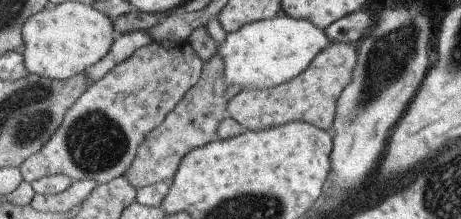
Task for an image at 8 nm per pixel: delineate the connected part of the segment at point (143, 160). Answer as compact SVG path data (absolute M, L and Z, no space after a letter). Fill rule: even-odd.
M217 50L205 64L203 80L183 98L183 102L179 102L179 106L167 116L167 122L163 122L163 126L159 126L159 130L155 130L155 134L151 134L139 148L139 158L135 160L135 166L127 170L127 182L131 182L135 190L173 182L175 176L179 176L179 168L183 166L187 154L217 140L217 130L221 122L229 118L229 102L241 90L241 84L227 82L227 64L221 50Z

